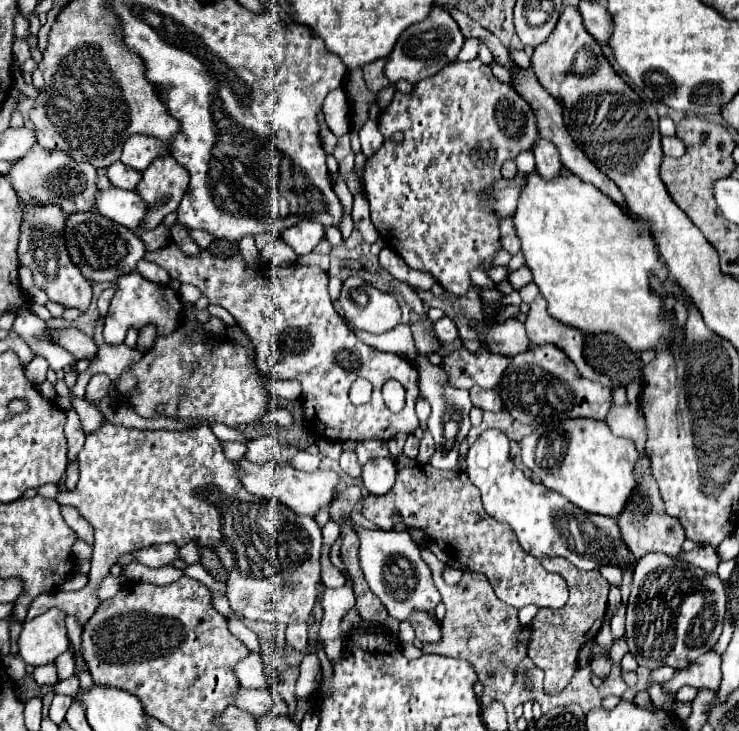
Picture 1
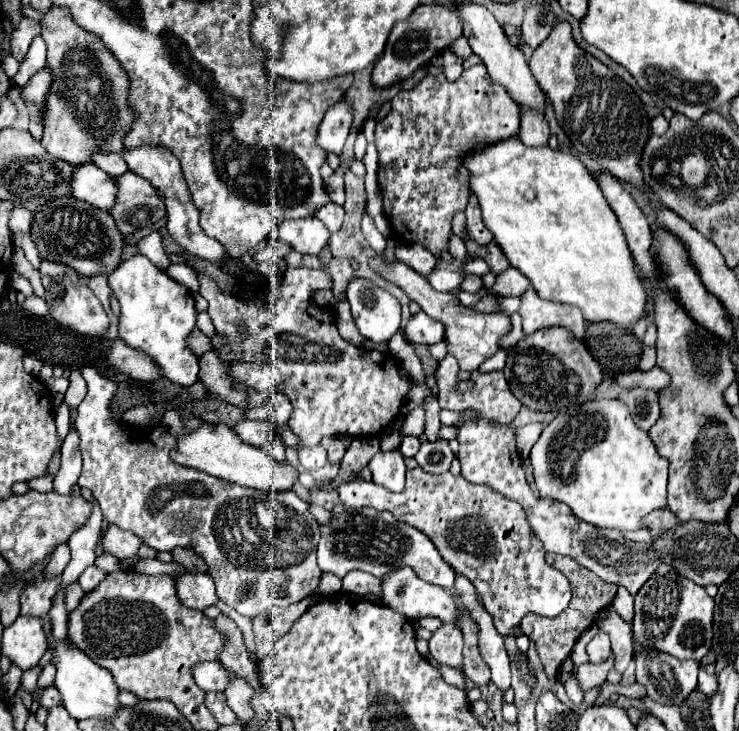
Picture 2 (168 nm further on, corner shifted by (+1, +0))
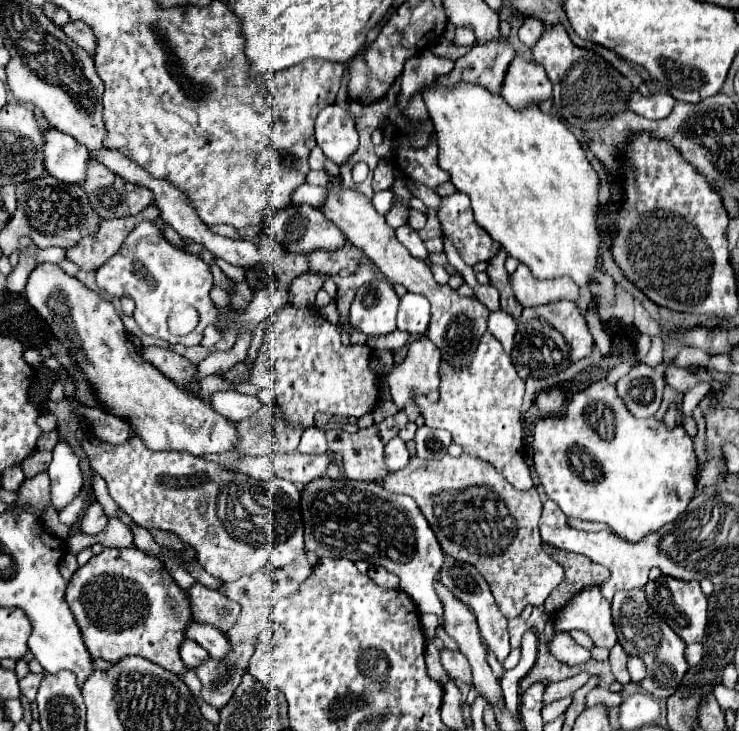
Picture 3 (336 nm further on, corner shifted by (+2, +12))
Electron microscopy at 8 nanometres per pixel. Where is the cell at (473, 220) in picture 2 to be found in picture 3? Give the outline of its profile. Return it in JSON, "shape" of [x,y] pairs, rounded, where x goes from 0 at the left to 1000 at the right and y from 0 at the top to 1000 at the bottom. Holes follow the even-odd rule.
{"shape":[[[617,263],[606,271],[598,271],[598,282],[593,290],[598,317],[609,326],[622,353],[641,364],[647,358],[660,358],[674,342],[677,334],[650,312],[639,295],[636,271],[628,263]]]}

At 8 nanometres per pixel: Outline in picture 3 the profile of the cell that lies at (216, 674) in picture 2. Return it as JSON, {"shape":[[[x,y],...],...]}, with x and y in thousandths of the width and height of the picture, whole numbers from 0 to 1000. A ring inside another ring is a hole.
{"shape":[[[252,876],[252,878],[246,881],[244,892],[246,892],[244,900],[246,900],[249,908],[257,911],[257,914],[268,914],[271,906],[281,903],[281,897],[284,897],[284,895],[281,895],[268,878],[263,878],[263,876]]]}

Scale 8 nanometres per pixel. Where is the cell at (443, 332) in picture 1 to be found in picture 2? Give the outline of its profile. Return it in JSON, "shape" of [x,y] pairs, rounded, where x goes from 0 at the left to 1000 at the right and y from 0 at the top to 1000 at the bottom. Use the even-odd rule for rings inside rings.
{"shape":[[[567,427],[556,432],[545,460],[553,471],[591,471],[599,465],[599,451],[602,449],[591,438],[581,435],[575,427]]]}

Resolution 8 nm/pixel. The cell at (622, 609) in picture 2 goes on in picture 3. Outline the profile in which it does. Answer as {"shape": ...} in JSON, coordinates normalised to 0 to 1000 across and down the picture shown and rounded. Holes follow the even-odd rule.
{"shape":[[[861,804],[861,807],[834,810],[828,824],[828,843],[836,865],[836,878],[842,881],[842,886],[850,892],[850,897],[855,895],[866,897],[877,914],[877,922],[866,938],[893,958],[907,955],[931,917],[928,881],[920,876],[920,870],[915,870],[904,859],[904,854],[899,854],[899,848],[893,848],[893,843],[882,837],[882,832],[877,832],[871,807]]]}

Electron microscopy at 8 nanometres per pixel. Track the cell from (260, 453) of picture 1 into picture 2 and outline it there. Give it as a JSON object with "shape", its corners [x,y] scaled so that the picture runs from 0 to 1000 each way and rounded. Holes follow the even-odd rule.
{"shape":[[[326,575],[315,585],[329,605],[348,610],[348,613],[361,613],[367,602],[367,577],[361,575]]]}

